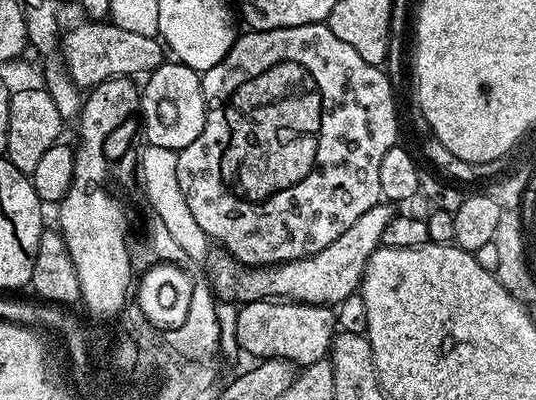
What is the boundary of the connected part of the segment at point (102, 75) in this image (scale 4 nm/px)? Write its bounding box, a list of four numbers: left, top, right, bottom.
[60,21,164,89]

